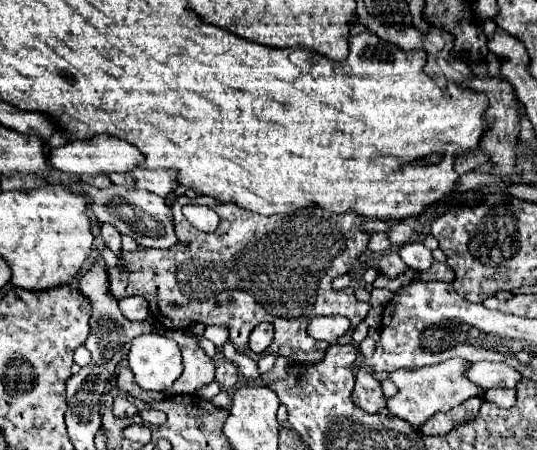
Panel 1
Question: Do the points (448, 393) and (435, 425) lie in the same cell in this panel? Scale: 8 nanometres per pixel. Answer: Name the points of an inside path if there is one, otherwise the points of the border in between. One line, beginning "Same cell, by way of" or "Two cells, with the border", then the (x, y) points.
Two cells, with the border (419, 430), (434, 413), (450, 411), (450, 409), (461, 405), (470, 397), (483, 396)

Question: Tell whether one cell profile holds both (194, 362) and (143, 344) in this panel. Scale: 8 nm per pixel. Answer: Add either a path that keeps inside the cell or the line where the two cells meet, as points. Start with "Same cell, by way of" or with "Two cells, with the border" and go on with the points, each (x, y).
Two cells, with the border (164, 333), (165, 336), (171, 337), (176, 343), (178, 343), (182, 354), (182, 375), (180, 375), (180, 378), (174, 384)

